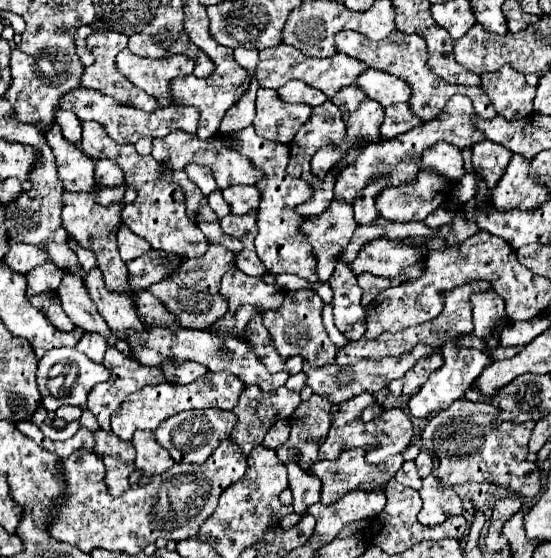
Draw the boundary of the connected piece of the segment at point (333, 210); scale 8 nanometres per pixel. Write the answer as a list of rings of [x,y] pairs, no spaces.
[[[333,199],[325,213],[303,223],[303,231],[315,249],[317,275],[321,281],[327,281],[333,275],[335,255],[343,251],[355,229],[353,205],[343,199]]]

